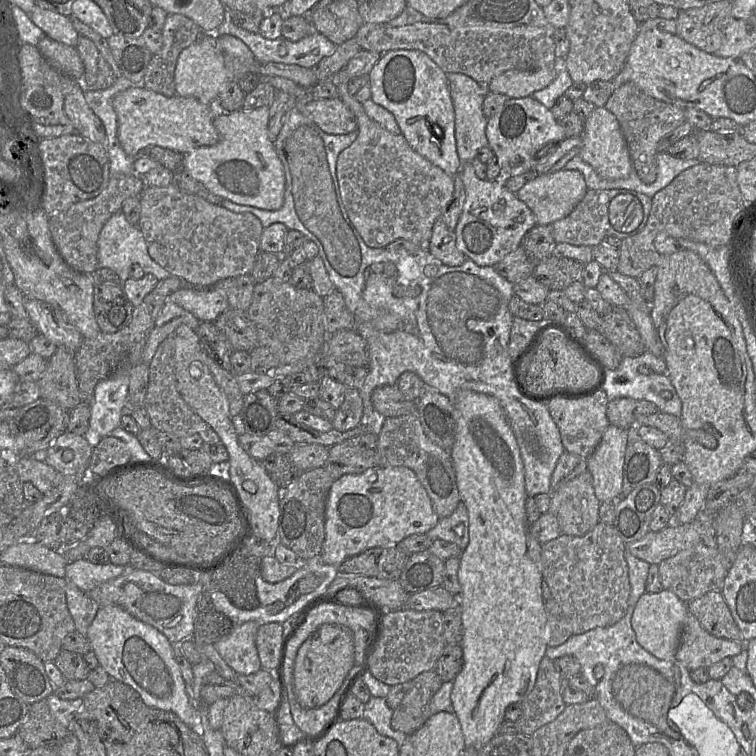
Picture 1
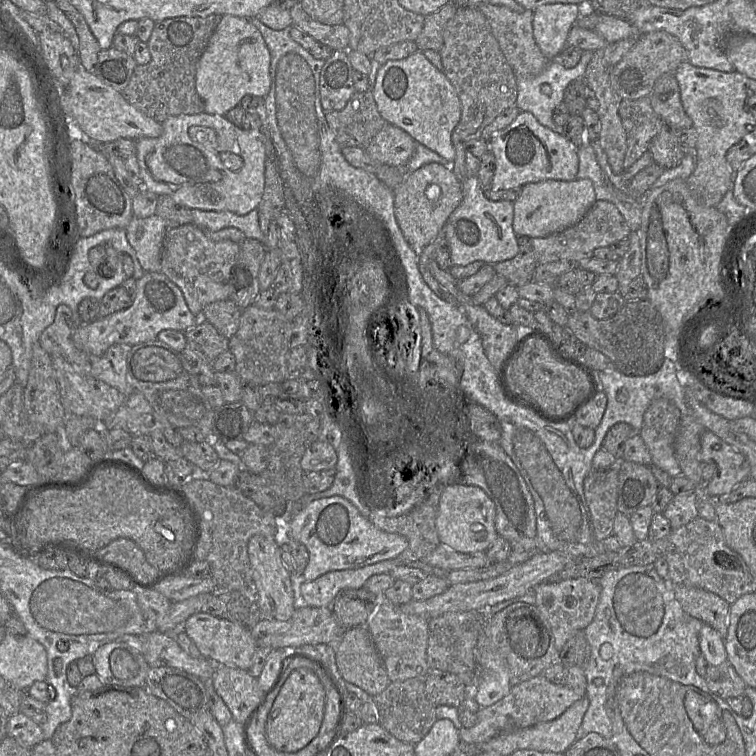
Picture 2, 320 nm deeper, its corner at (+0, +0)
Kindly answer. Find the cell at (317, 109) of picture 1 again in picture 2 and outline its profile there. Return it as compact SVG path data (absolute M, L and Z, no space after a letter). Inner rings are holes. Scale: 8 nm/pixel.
M387 123L366 148L369 156L385 165L406 167L416 141L404 130Z

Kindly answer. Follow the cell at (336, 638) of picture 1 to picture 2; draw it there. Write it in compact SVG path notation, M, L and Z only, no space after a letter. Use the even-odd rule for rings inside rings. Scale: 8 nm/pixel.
M307 668L293 671L282 686L268 714L265 735L276 750L297 752L306 747L319 733L325 711L326 694L318 676Z

